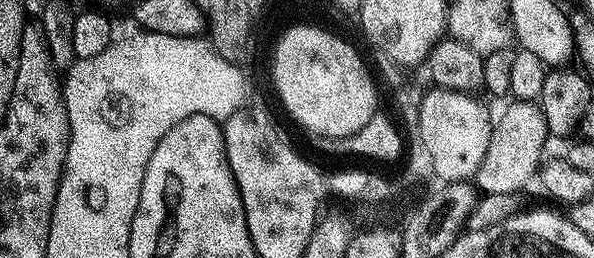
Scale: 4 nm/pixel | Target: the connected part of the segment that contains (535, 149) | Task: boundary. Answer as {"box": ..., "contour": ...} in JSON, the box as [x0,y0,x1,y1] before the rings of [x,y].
{"box":[475,99,550,194],"contour":[[[513,99],[504,114],[491,129],[488,152],[475,174],[477,187],[485,194],[519,193],[537,175],[544,156],[546,140],[550,138],[547,121],[535,101]]]}

